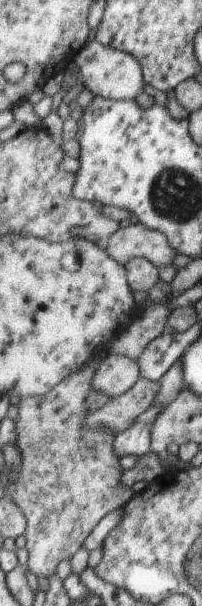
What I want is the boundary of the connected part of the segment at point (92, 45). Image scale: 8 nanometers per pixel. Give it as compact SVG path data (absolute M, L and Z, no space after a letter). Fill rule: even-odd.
M92 37L81 53L77 55L76 65L82 74L83 85L92 94L100 95L105 99L134 100L143 91L143 85L146 84L140 61L134 55L105 45L95 37Z

